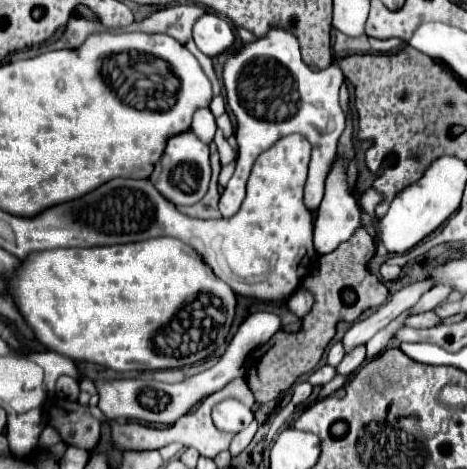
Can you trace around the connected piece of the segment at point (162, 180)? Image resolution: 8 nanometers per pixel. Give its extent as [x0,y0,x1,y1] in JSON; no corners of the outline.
[149,132,211,206]

